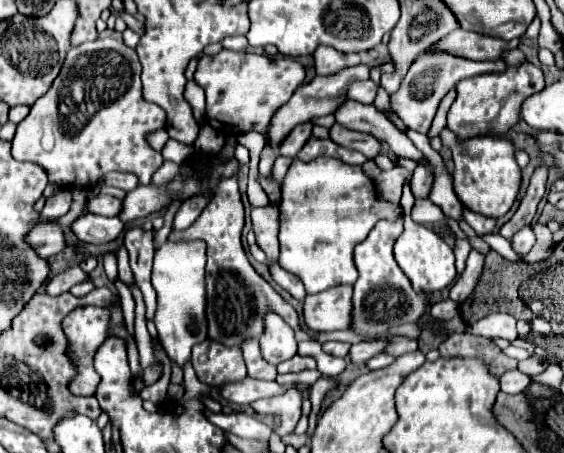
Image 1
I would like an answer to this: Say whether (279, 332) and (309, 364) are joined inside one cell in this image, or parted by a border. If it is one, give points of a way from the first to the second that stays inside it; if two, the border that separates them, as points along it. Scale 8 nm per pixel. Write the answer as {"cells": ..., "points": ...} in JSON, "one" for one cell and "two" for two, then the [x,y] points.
{"cells":"two","points":[[277,367],[282,362],[291,360],[294,356],[299,355]]}

